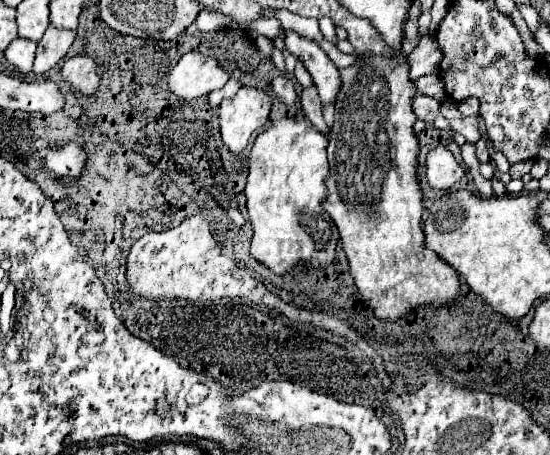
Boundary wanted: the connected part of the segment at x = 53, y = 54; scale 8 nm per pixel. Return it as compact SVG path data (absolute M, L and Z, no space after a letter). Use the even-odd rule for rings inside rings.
M51 24L45 30L43 38L39 40L33 72L43 74L43 72L51 70L67 54L73 40L75 40L75 30L57 30L57 26Z

